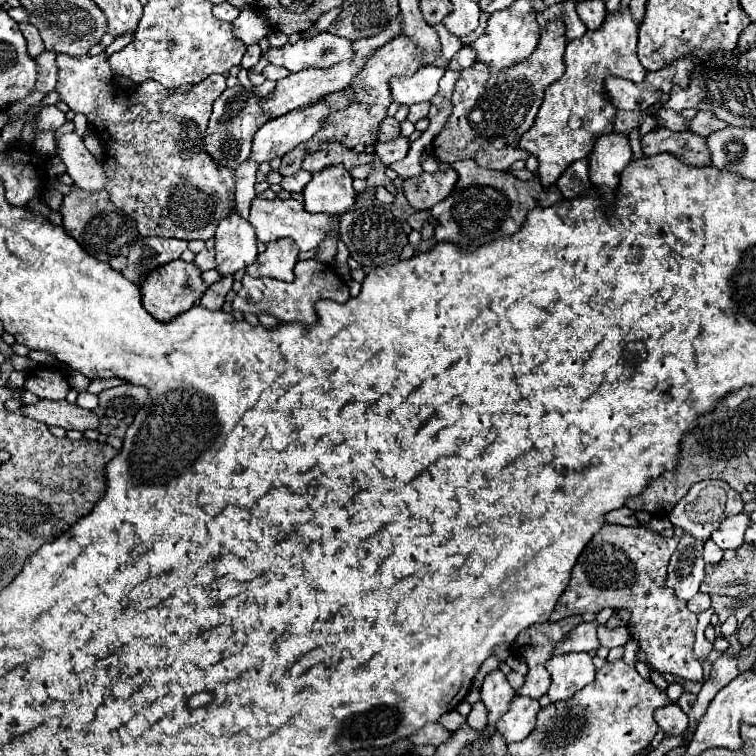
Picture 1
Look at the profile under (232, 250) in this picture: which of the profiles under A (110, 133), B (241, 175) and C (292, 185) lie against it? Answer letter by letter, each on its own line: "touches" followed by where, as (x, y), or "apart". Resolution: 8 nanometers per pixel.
A: touches (220, 220)
B: touches (239, 213)
C: apart

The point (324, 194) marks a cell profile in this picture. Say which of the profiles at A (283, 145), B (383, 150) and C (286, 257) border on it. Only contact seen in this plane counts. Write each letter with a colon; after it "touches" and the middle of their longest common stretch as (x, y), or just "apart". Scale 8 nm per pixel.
A: apart
B: apart
C: apart

